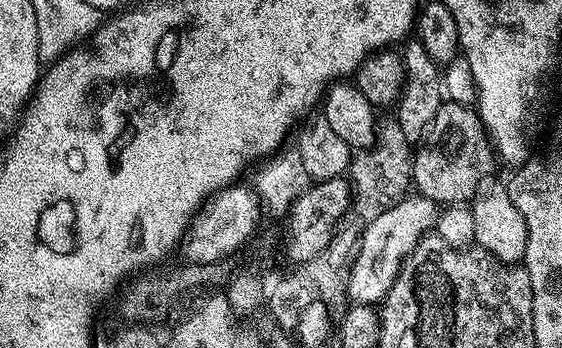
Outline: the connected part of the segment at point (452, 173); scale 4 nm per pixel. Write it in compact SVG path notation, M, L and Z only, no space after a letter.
M446 100L438 108L430 132L415 151L412 186L434 203L464 204L477 197L479 186L495 172L496 166L498 158L479 113L471 106Z

